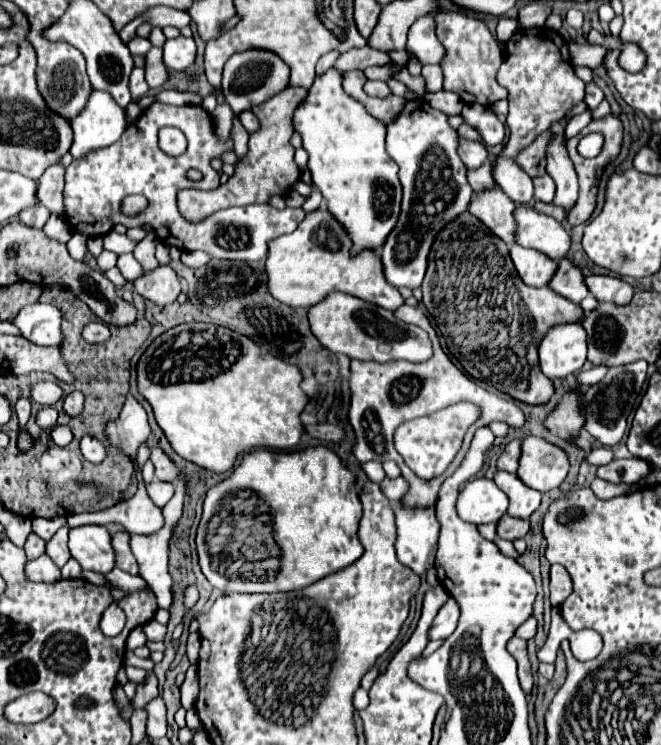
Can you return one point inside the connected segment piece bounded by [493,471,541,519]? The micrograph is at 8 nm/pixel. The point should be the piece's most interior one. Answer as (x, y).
(523, 500)

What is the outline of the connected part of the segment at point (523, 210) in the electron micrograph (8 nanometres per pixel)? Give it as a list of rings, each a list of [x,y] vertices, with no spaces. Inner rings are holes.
[[[529,205],[517,207],[515,219],[519,223],[519,245],[531,247],[553,261],[561,261],[563,257],[567,257],[571,237],[559,221],[555,221],[549,215],[537,213]]]

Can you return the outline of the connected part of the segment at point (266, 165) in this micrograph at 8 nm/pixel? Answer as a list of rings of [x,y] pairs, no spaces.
[[[285,87],[271,99],[267,99],[261,105],[255,105],[251,111],[257,115],[261,127],[249,135],[249,149],[243,157],[237,159],[235,171],[229,177],[227,183],[219,185],[217,189],[211,191],[197,189],[183,189],[177,195],[177,207],[179,213],[191,221],[199,223],[207,219],[209,215],[227,209],[227,207],[243,207],[243,205],[253,205],[253,203],[269,203],[273,195],[287,195],[291,191],[291,185],[299,181],[299,167],[293,161],[295,149],[291,147],[289,139],[293,135],[293,123],[291,115],[295,107],[305,99],[307,89],[303,87]]]

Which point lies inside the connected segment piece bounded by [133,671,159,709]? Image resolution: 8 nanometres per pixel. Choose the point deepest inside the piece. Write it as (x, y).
(147, 690)

